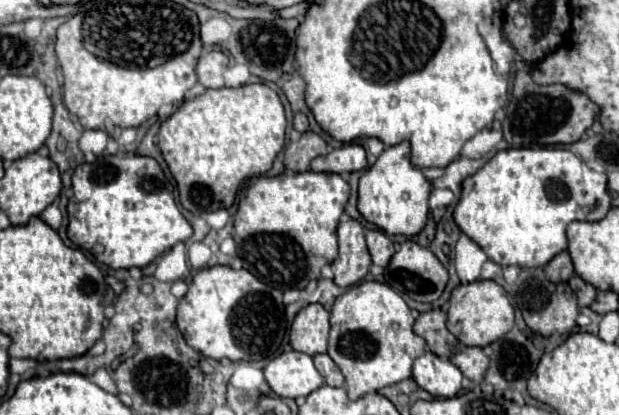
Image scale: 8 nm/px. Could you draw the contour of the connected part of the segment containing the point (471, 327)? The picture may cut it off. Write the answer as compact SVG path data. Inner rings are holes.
M476 280L470 284L460 284L450 294L448 310L448 330L466 346L488 346L502 338L514 326L514 308L502 286L492 280Z

